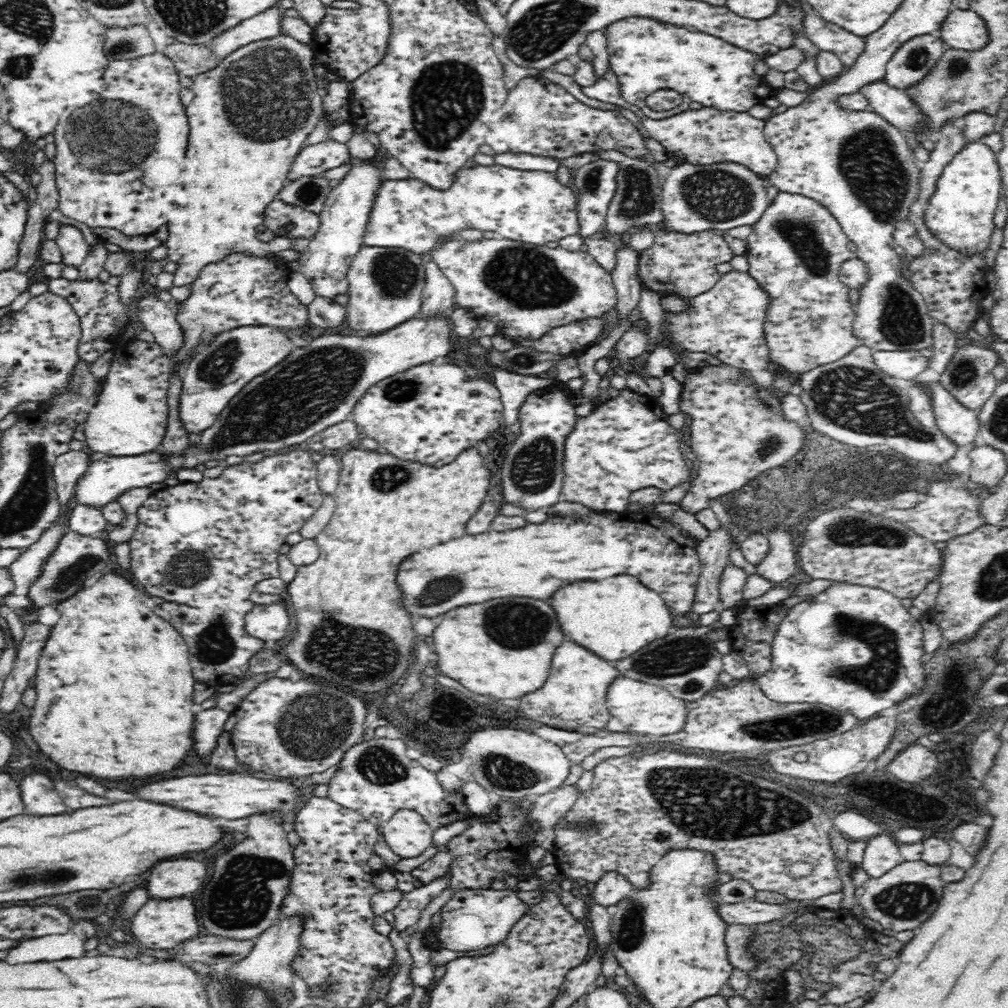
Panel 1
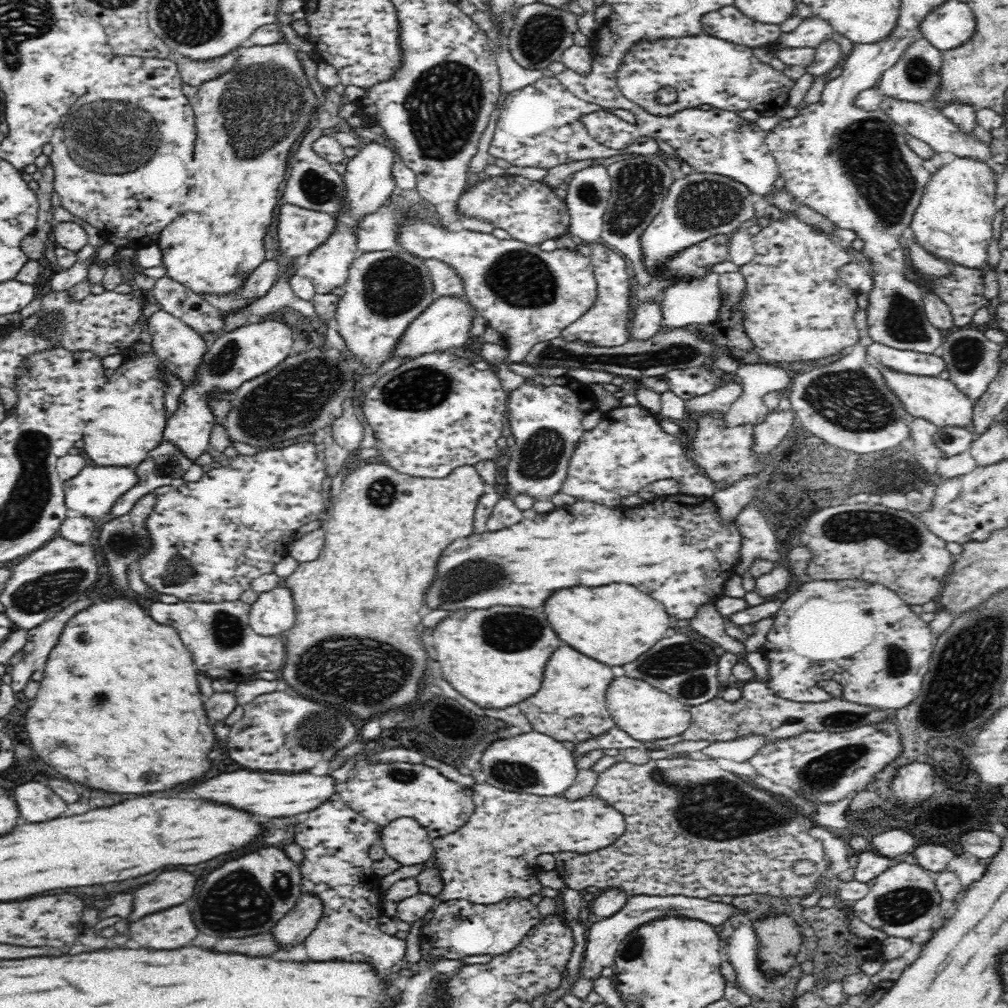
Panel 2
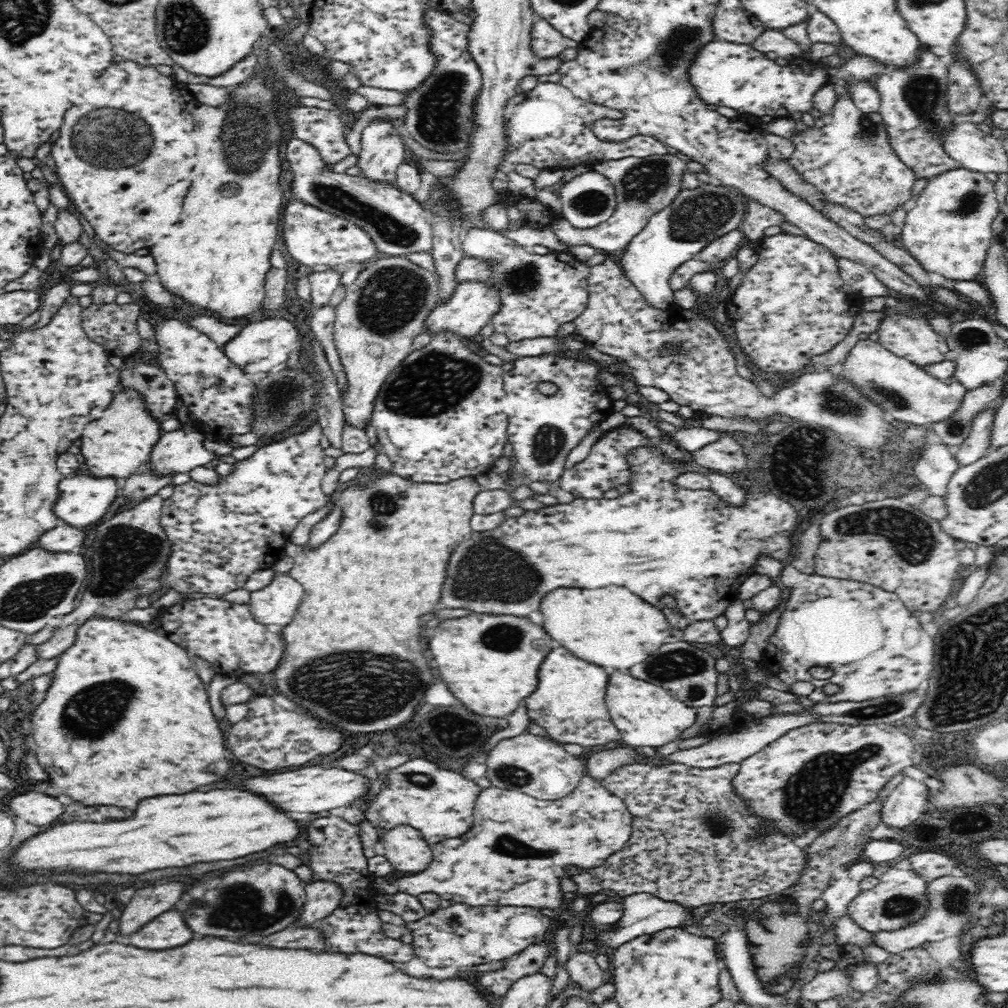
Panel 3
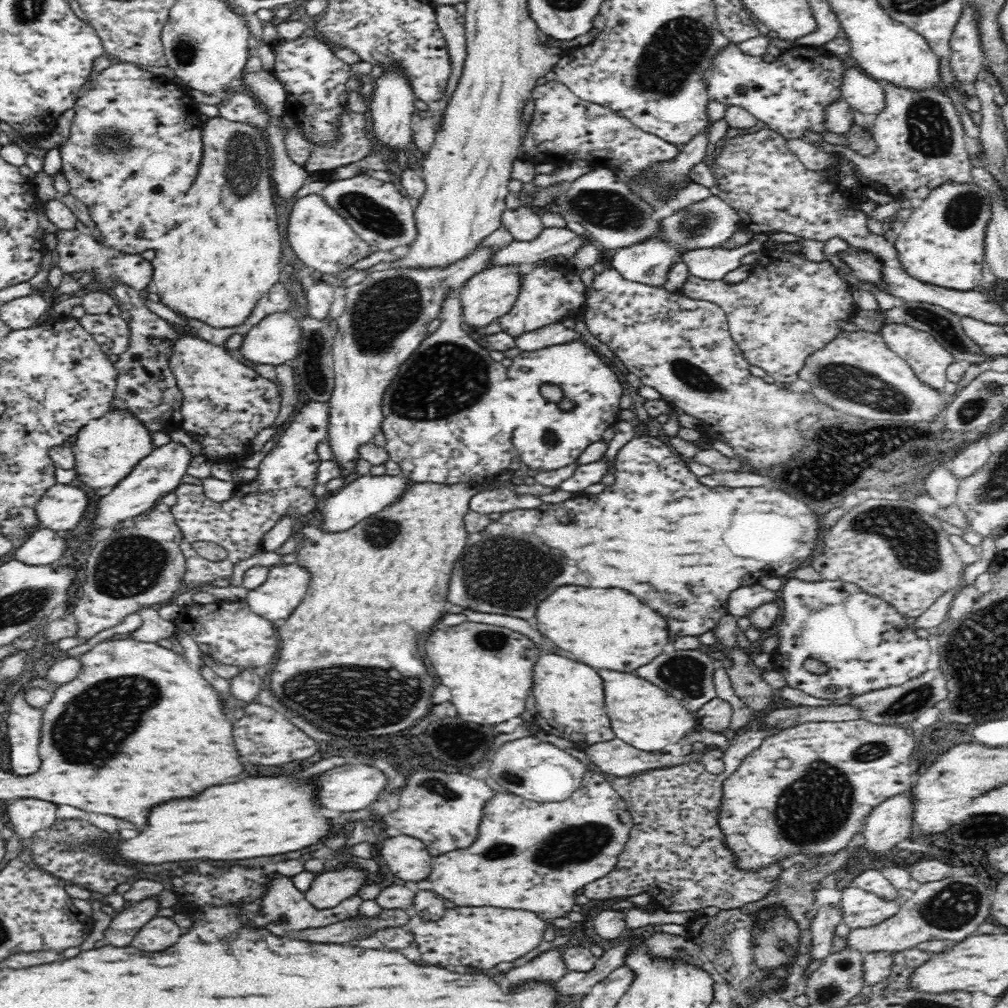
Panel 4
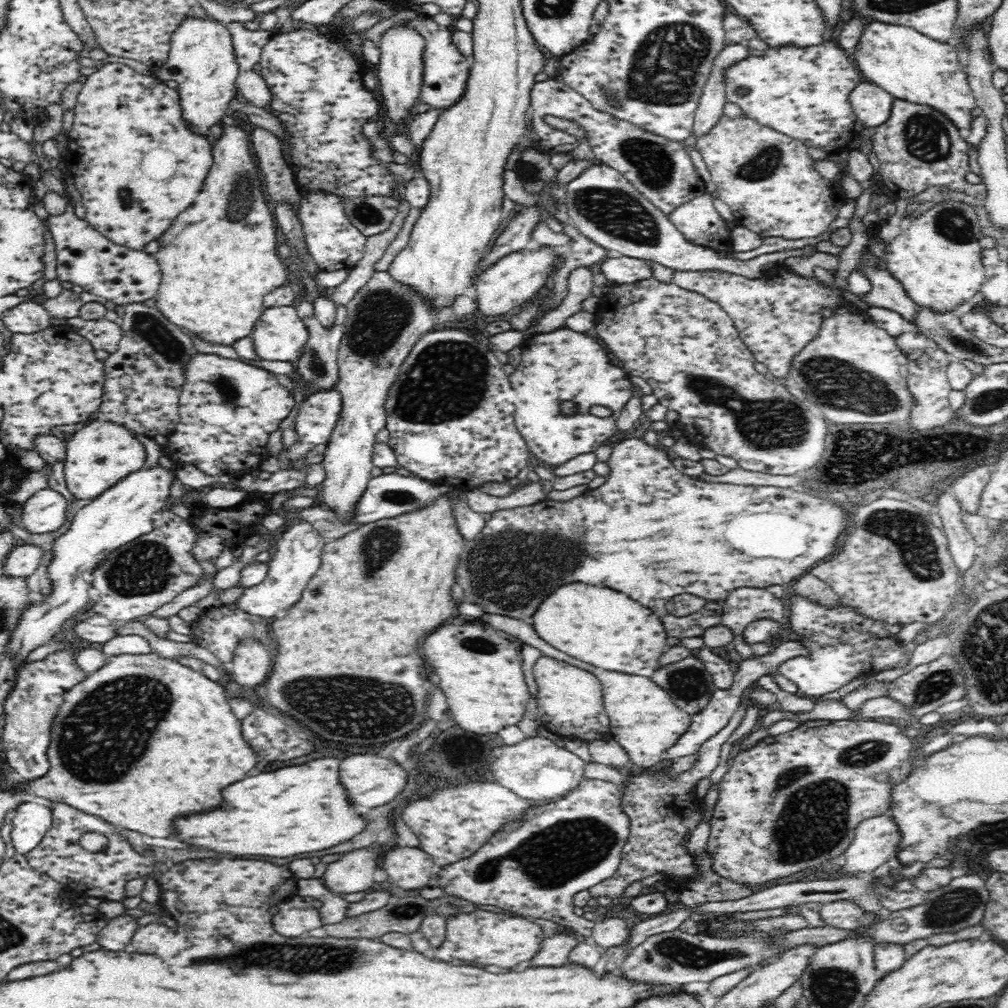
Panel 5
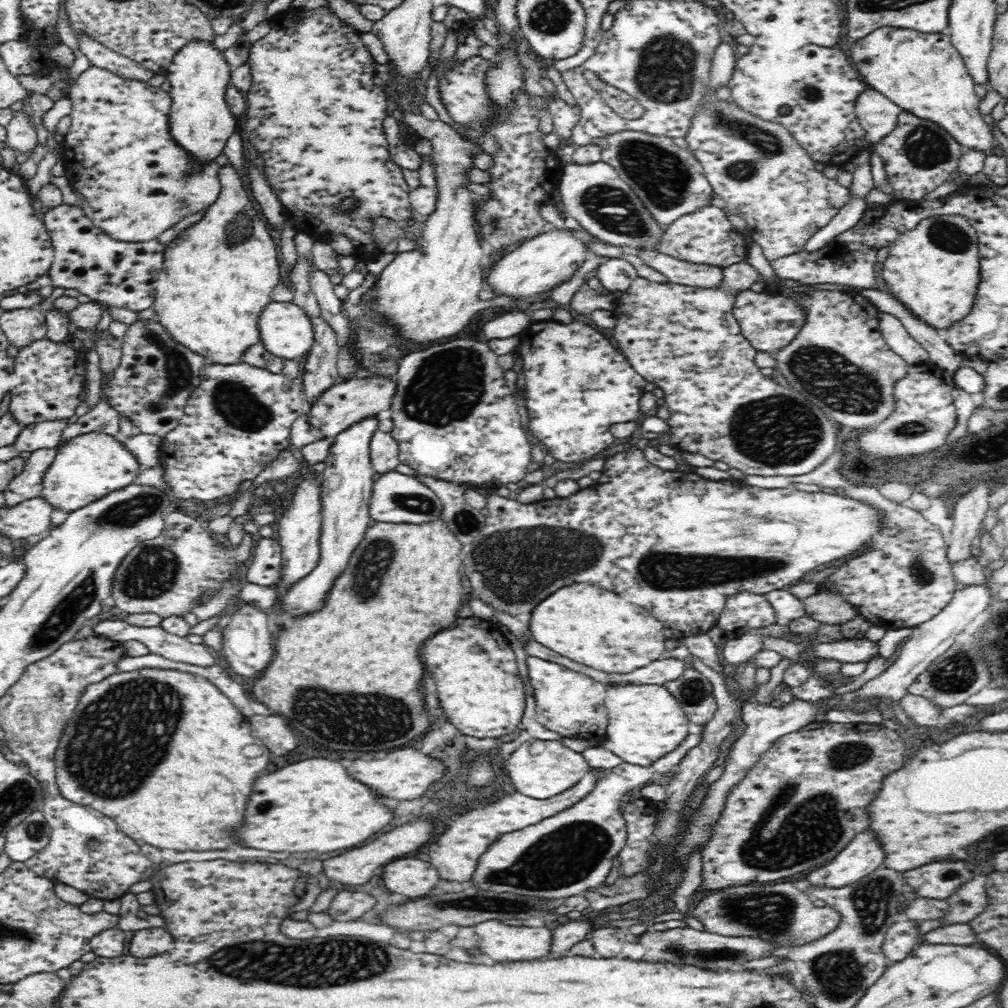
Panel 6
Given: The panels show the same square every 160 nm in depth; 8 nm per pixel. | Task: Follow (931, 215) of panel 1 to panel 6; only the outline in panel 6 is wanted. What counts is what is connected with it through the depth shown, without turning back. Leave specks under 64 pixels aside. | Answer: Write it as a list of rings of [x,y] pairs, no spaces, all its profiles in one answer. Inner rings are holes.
[[[934,214],[920,220],[912,230],[906,230],[889,247],[890,255],[879,265],[879,276],[886,281],[888,291],[912,314],[928,325],[944,331],[962,321],[973,308],[982,280],[979,254],[979,236],[965,216]]]

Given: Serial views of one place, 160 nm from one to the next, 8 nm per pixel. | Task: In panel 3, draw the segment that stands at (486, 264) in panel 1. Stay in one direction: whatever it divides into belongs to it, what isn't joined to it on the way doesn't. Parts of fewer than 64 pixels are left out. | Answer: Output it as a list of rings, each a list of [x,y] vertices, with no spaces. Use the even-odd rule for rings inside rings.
[[[295,137],[288,142],[286,160],[289,162],[288,172],[291,173],[290,193],[294,199],[357,224],[366,230],[378,250],[390,257],[432,252],[433,229],[427,210],[413,195],[393,185],[372,183],[360,175],[328,169],[318,149],[301,138]],[[470,228],[462,234],[462,251],[466,258],[482,260],[491,266],[487,282],[498,292],[500,310],[490,325],[504,333],[509,342],[536,337],[554,337],[564,324],[572,323],[587,308],[588,262],[576,259],[568,251],[551,251],[540,256],[530,248],[519,246],[512,239],[488,228]]]

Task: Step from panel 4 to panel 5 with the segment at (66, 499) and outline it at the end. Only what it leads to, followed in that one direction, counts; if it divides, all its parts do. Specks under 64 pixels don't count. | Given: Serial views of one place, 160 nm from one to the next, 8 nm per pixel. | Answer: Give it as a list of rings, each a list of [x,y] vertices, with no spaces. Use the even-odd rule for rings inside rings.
[[[50,487],[34,492],[23,504],[20,526],[34,534],[52,533],[66,522],[68,501]]]

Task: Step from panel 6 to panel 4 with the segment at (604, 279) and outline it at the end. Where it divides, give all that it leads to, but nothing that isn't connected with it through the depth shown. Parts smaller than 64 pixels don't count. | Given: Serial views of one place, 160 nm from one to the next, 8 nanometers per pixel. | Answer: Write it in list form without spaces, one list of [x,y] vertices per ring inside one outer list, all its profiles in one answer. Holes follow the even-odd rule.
[[[710,194],[686,208],[674,210],[669,216],[658,220],[658,232],[636,244],[618,249],[608,267],[616,269],[626,281],[648,284],[654,288],[665,285],[668,272],[682,260],[686,251],[712,249],[722,245],[738,231],[740,215],[719,195]]]

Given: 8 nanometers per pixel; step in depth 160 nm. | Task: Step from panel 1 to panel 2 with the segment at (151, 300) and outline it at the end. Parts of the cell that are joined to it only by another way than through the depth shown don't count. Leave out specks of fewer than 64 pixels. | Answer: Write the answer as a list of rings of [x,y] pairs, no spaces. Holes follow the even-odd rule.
[[[163,309],[157,312],[148,313],[148,321],[146,322],[146,330],[151,334],[152,351],[158,355],[164,368],[170,372],[174,372],[186,387],[195,377],[194,372],[202,360],[202,356],[206,354],[206,342],[202,339],[201,333],[187,326],[180,319]]]

